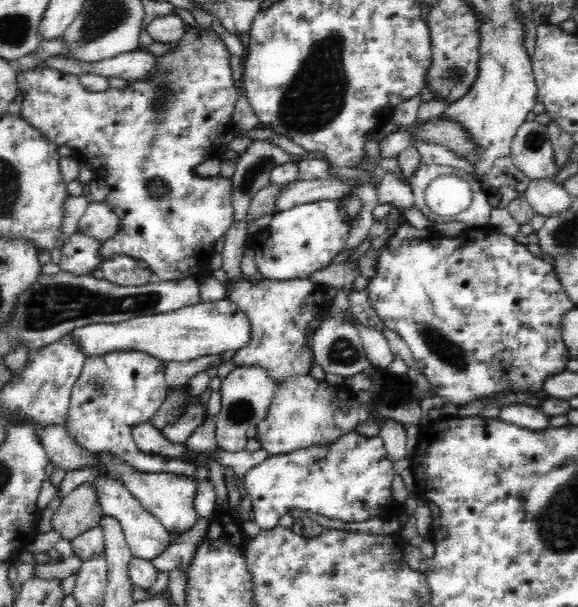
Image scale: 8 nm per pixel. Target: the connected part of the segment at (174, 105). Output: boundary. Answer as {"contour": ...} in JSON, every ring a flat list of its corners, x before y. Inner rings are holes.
{"contour":[[187,29,179,39,179,43,175,45,175,51,167,51,158,57,158,62,155,63,155,67,150,71,150,74,145,79,137,80,135,83,131,83,127,89,123,91,117,91,117,89,105,90,105,93,93,93,88,89,85,89,81,82,78,80,78,76,71,75,69,73,62,73,52,68,47,69,35,69,29,71,22,71,18,75,18,87,19,92,24,93,24,99,22,101,22,110,19,113,25,121,29,123,34,129,37,129,50,143,60,147,61,145,67,145,72,147,77,152,81,152,81,155,85,155,87,163,91,163,92,171,96,176,100,176,107,181,107,185,110,187,110,192,106,196,106,204,118,215,119,228,118,232,113,237,106,239,101,243,101,249,98,250,98,255,102,257,102,260,108,260,109,257,115,256,117,253,124,253,126,256,133,257,134,260,138,260,153,274,156,280,173,281,183,280,187,277,202,277,205,273,209,273,208,263,211,259,211,255,214,254,214,243,227,233,229,227,233,222,233,206,232,206,232,181,229,179,223,179,223,176,213,176,206,178,204,176,199,177,197,175,198,165,201,165,206,159,213,158,213,155,219,155,213,151,213,141,218,137,221,137,223,133,231,131,231,113,233,113,233,107,235,101,237,101,237,91,233,87,233,77,231,77,231,67,229,65,229,55,226,47,223,47,220,35,218,33,211,33,211,35,205,35,205,31,201,29,197,35,193,33,195,29],[153,177,160,177,163,181,166,181,168,192,160,198,153,198,147,194,147,186,145,183]]}

